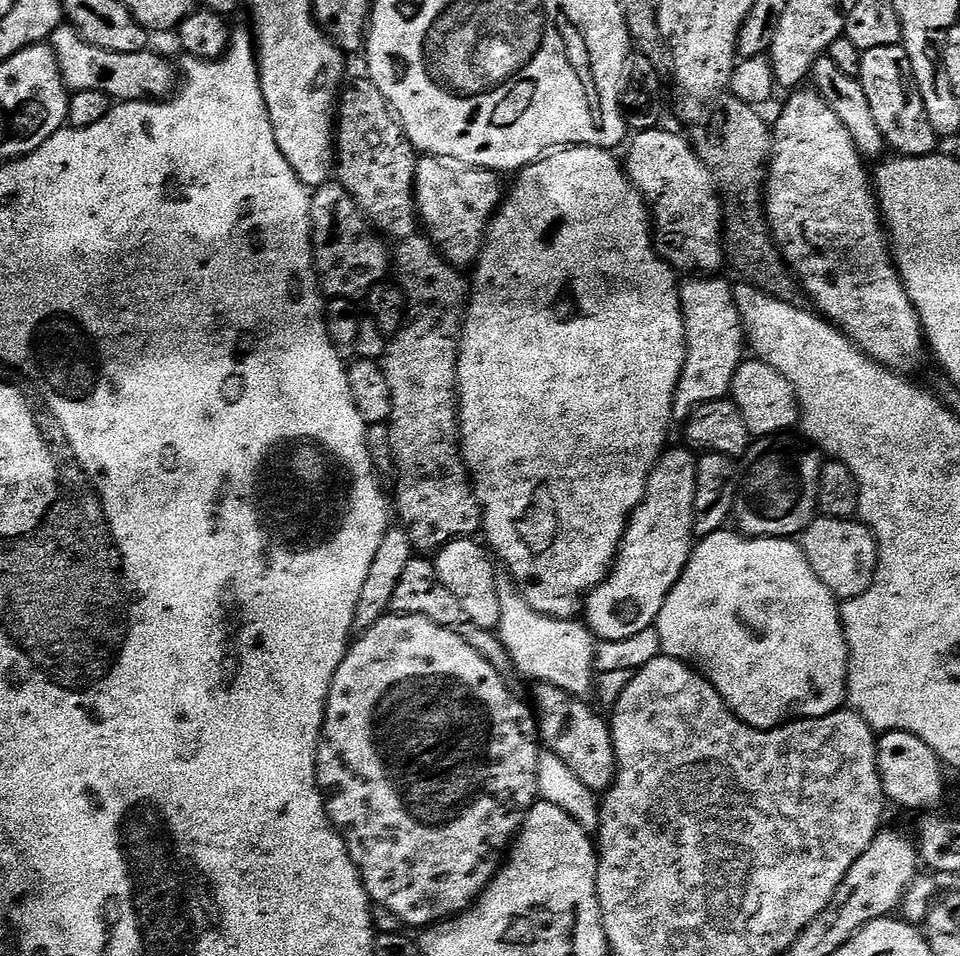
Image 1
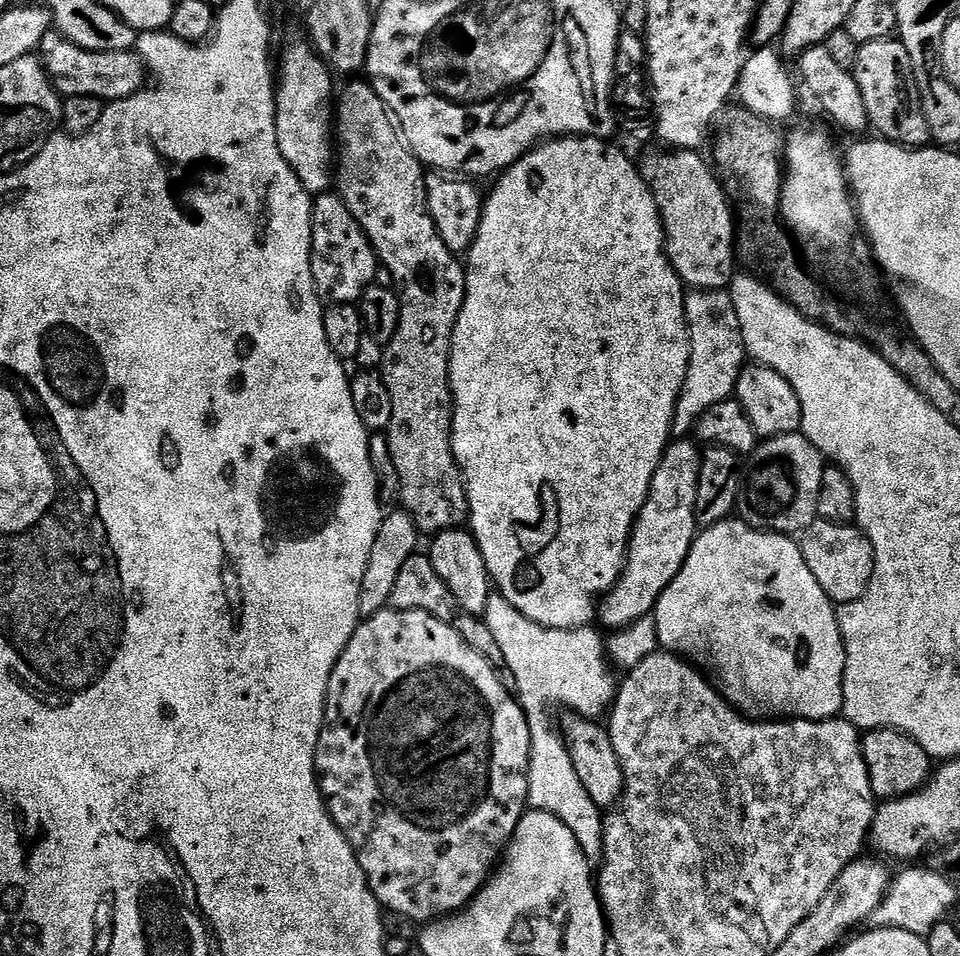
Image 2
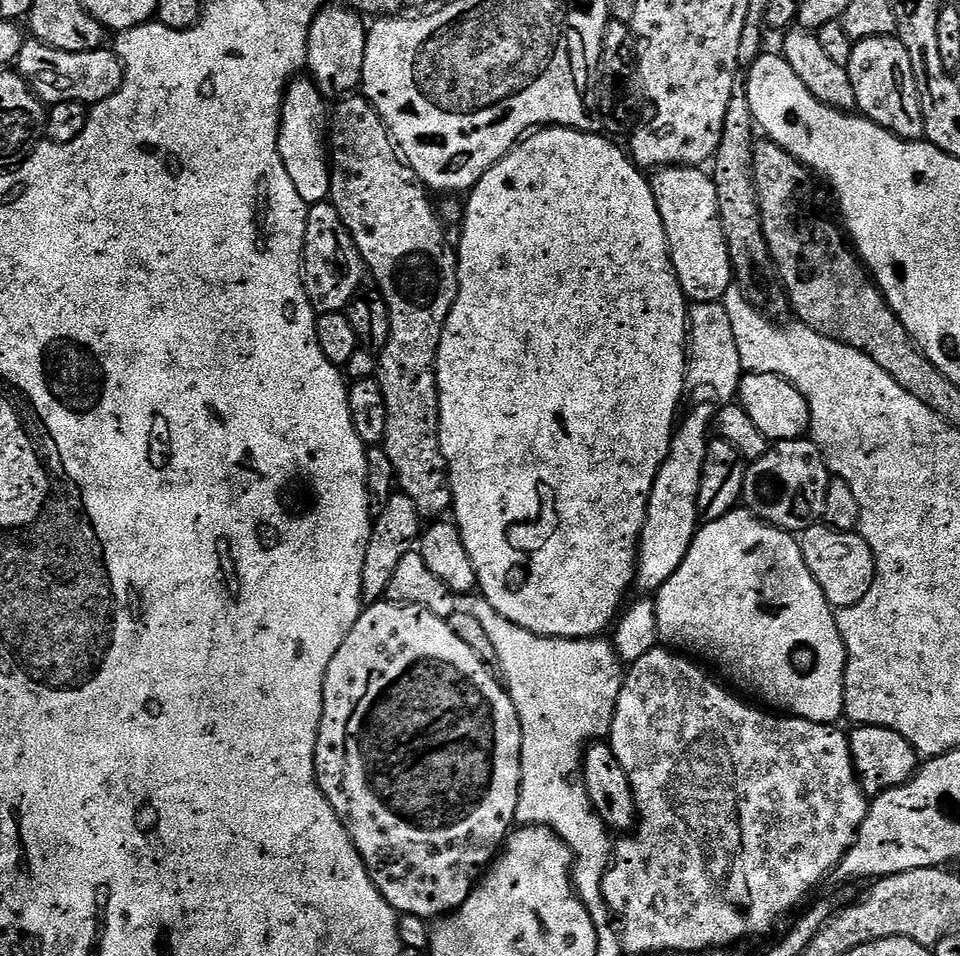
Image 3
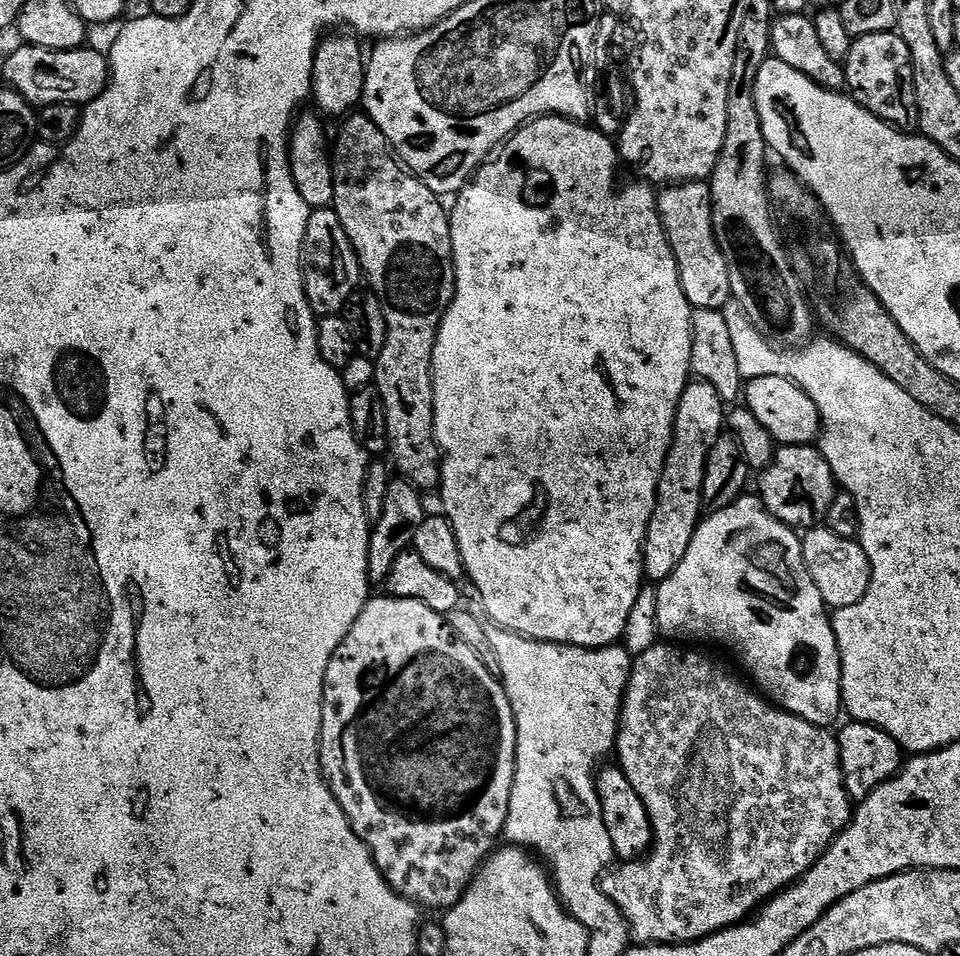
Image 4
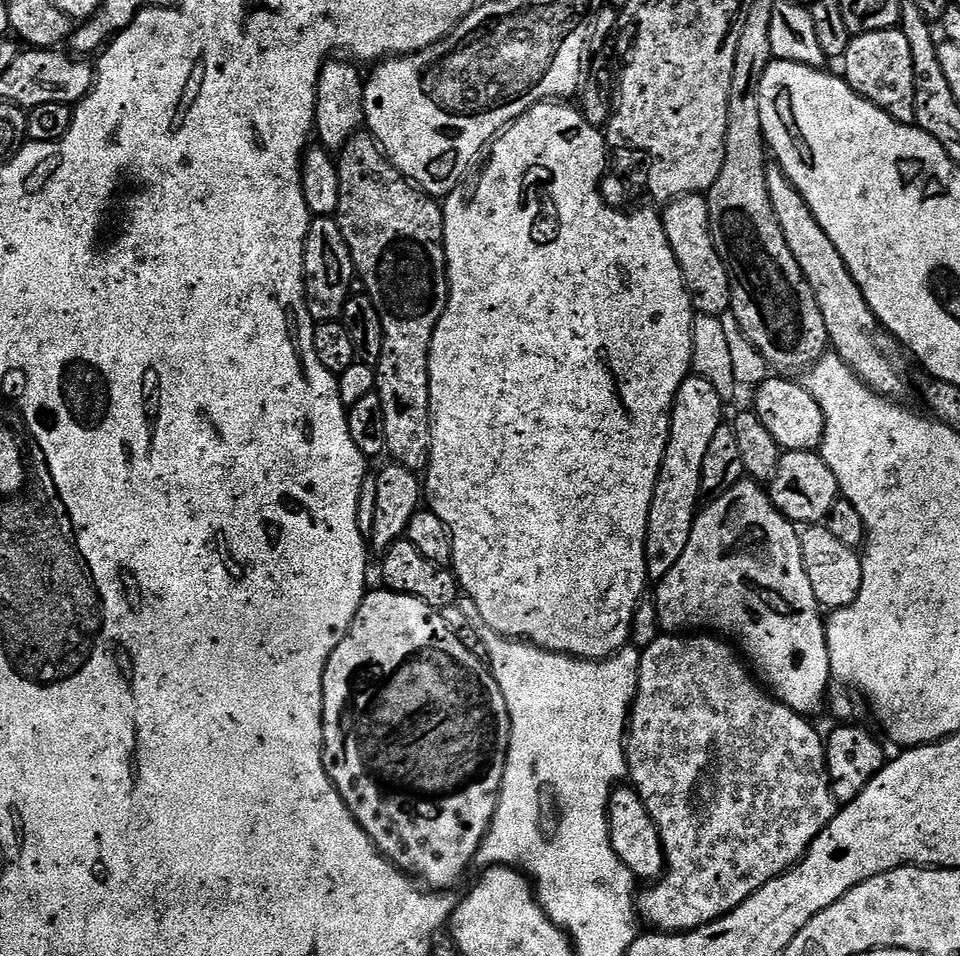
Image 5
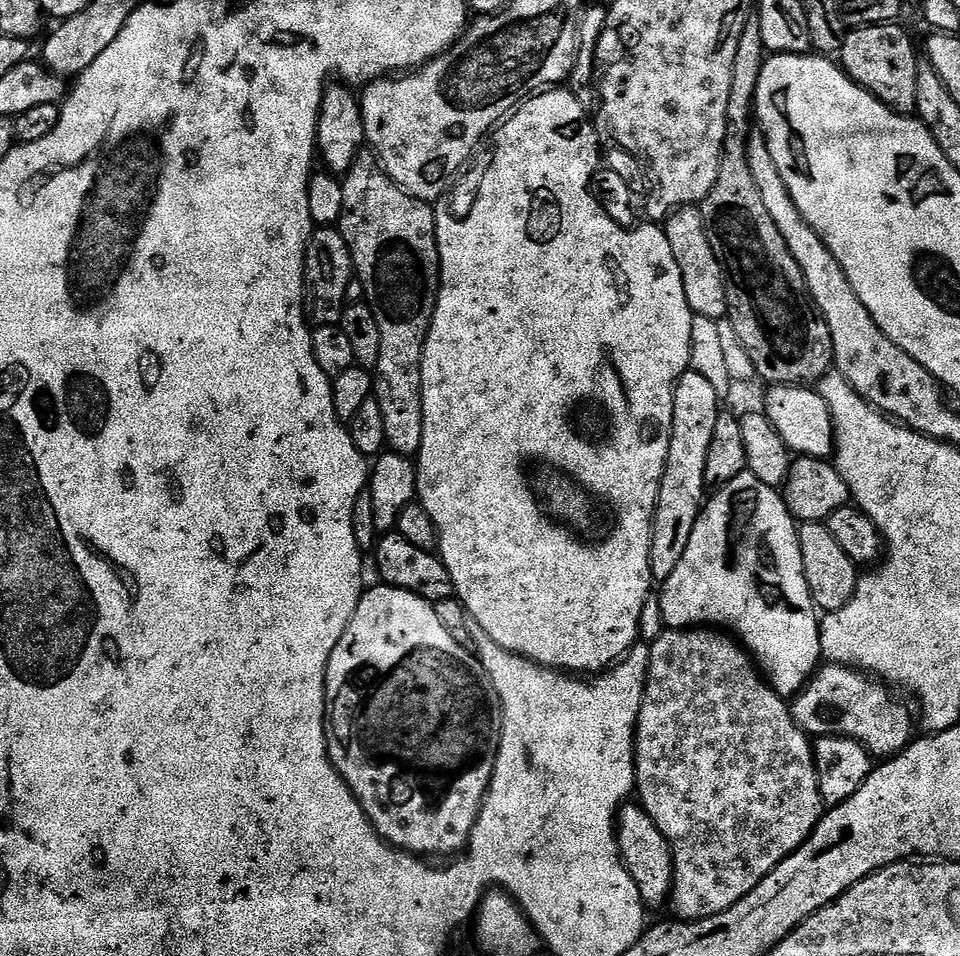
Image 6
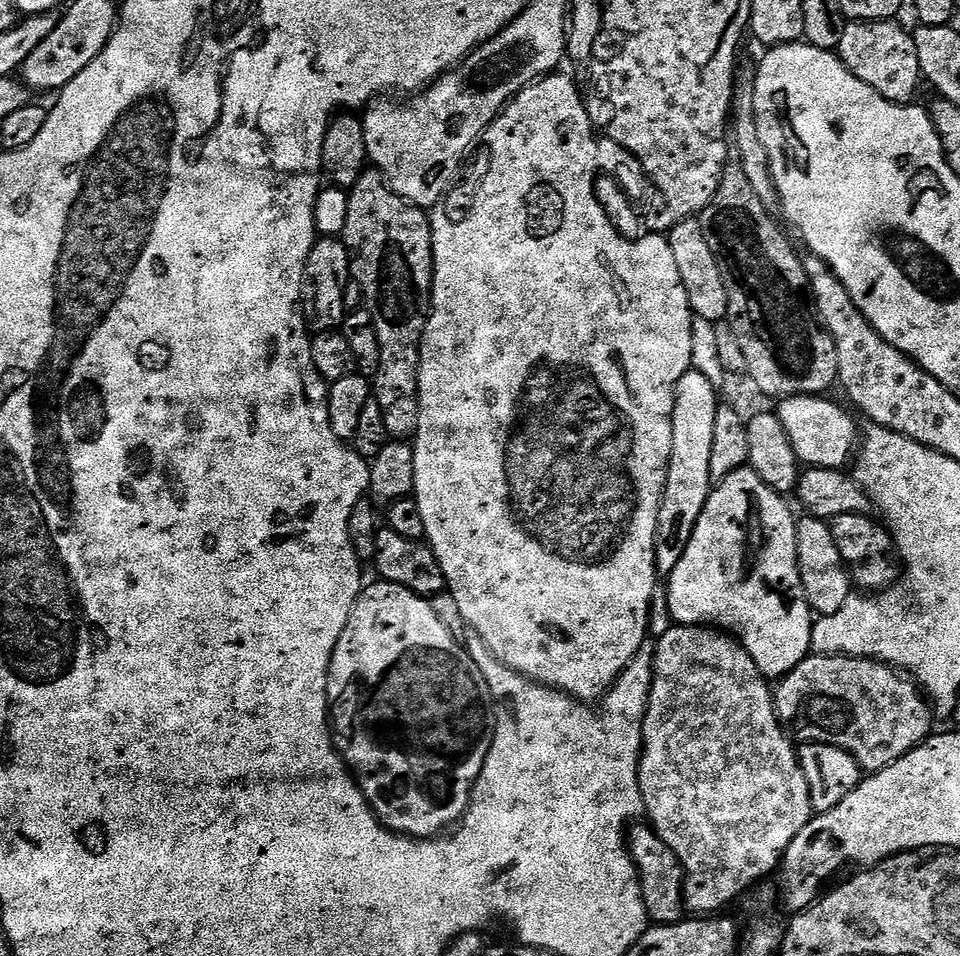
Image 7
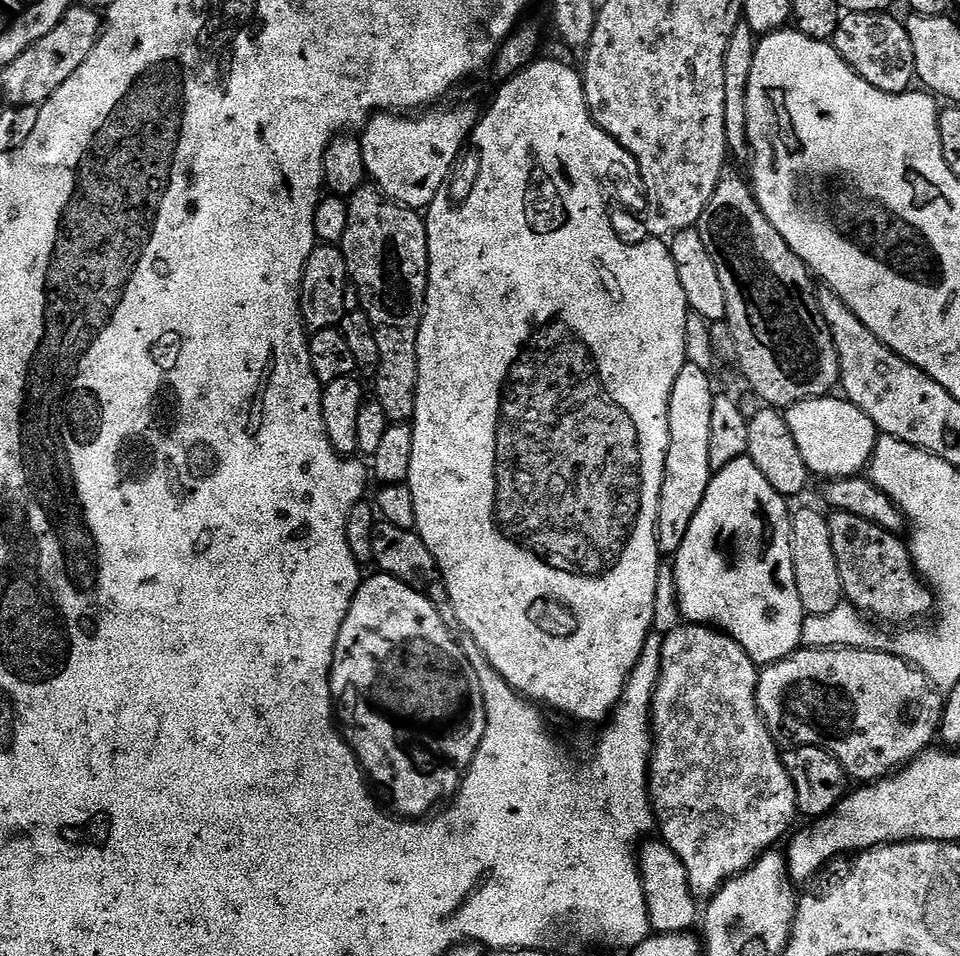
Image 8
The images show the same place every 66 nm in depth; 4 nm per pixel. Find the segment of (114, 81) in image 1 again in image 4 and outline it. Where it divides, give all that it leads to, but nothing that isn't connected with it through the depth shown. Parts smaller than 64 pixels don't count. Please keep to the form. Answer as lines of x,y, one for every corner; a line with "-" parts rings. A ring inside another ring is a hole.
33,44
20,46
17,52
12,52
8,56
8,61
4,64
4,80
7,87
12,88
22,98
26,98
33,106
43,106
45,104
79,104
87,106
94,98
107,90
110,83
110,60
107,55
95,52
91,46
75,48
69,52
59,52
49,48
39,48

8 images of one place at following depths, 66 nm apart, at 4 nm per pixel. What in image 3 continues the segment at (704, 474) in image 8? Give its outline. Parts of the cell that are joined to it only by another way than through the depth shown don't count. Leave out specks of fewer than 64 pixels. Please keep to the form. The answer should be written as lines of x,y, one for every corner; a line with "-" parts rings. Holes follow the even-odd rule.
703,402
692,407
696,408
689,410
688,417
685,420
683,417
672,433
668,456
658,470
648,499
648,517
640,535
634,581
635,587
640,587
644,594
659,592
678,570
678,566
682,566
698,531
696,503
702,482
702,466
706,462
710,433
714,428
714,408

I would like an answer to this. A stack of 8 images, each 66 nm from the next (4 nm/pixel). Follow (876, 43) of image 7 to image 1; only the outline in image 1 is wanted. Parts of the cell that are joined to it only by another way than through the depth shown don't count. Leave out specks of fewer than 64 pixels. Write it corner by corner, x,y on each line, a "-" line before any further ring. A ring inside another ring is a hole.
900,44
894,46
877,46
874,50
866,50
862,58
862,70
858,77
862,90
866,90
866,98
870,101
870,110
874,113
874,122
882,130
882,138
893,153
902,156
931,156
937,151
938,137
934,126
930,126
930,118
926,118
926,106
922,106
922,94
918,90
918,82
914,82
914,66
910,66
910,54

